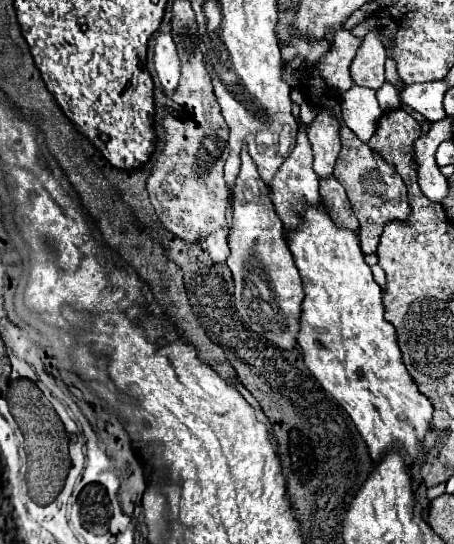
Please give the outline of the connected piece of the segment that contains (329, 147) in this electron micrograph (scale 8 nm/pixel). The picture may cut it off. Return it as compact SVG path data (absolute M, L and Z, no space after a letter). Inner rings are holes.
M322 108L308 130L308 138L314 150L314 172L318 178L332 174L336 158L340 154L340 122L332 110Z

